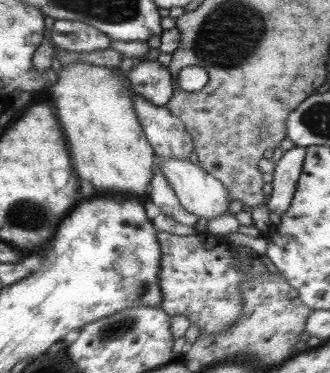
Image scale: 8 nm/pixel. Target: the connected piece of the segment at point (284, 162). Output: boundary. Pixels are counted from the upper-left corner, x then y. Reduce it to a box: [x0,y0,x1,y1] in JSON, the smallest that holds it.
[268,145,305,215]

